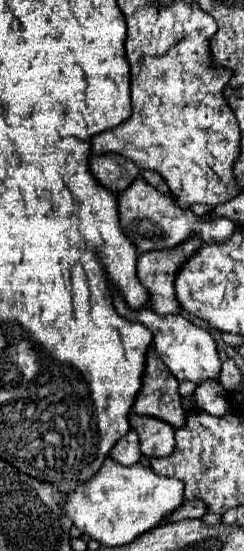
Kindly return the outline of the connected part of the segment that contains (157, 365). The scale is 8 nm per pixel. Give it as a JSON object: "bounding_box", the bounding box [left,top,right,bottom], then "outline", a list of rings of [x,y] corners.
{"bounding_box":[133,347,185,427],"outline":[[[153,347],[147,349],[145,371],[141,379],[141,391],[133,403],[133,413],[151,415],[179,427],[185,421],[185,409],[181,407],[179,383],[171,371],[153,355]]]}

